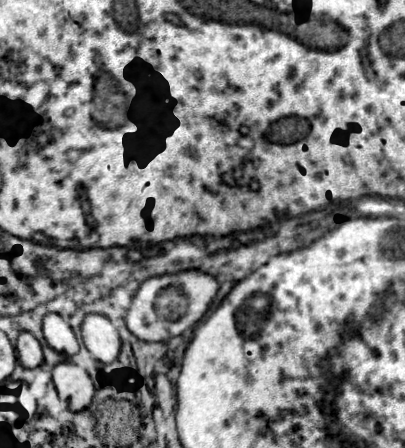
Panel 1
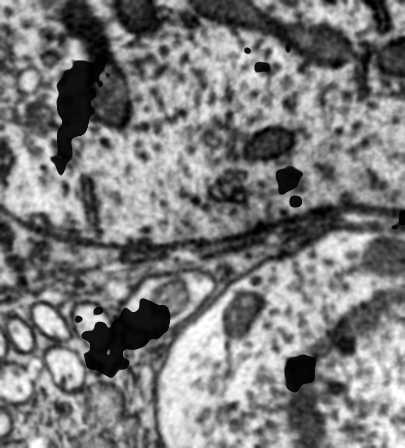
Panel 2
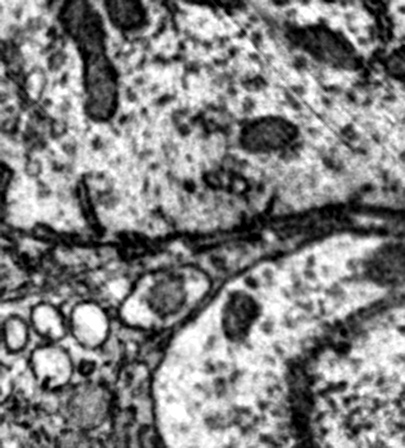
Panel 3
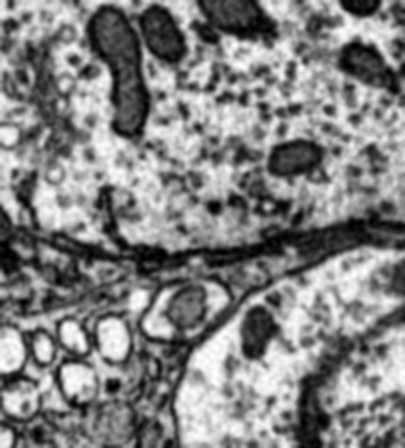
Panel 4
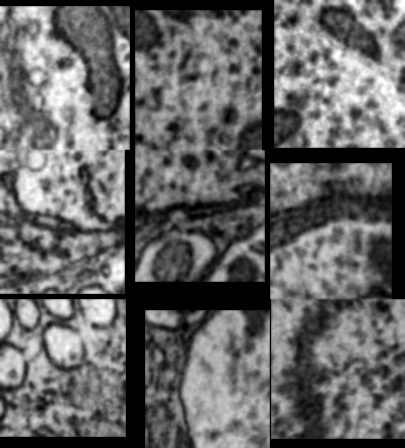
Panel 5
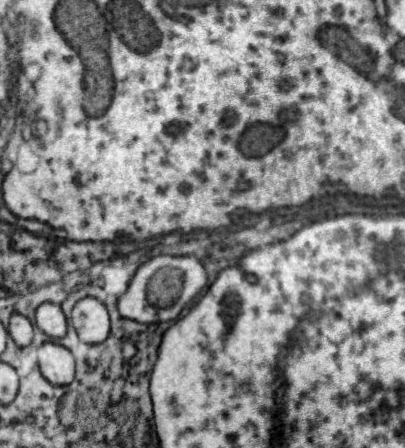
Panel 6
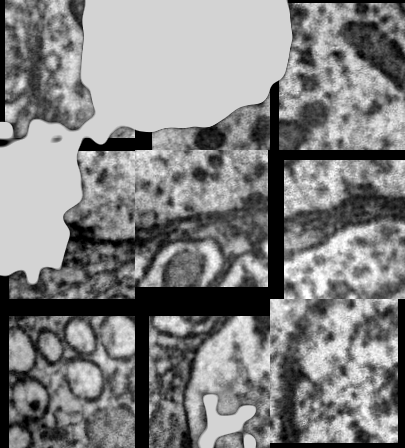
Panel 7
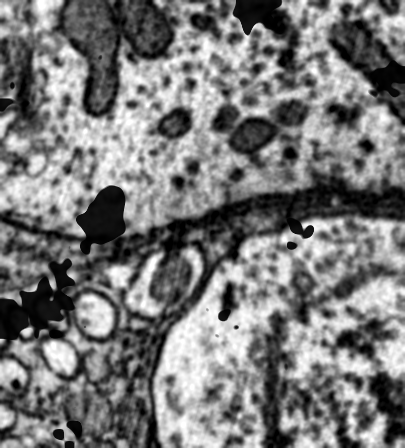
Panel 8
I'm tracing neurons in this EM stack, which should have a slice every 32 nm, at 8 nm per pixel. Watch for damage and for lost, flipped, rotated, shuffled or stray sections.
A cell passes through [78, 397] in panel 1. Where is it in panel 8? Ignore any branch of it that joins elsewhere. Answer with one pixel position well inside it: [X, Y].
[62, 358]

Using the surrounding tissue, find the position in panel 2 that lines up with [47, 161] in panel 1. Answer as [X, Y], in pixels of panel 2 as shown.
[52, 143]

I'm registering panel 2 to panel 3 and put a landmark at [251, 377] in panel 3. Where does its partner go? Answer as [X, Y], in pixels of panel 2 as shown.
[243, 372]

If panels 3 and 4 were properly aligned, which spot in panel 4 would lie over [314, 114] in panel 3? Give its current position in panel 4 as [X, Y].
[342, 134]

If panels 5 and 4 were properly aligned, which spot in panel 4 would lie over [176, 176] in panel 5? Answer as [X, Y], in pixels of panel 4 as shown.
[197, 221]

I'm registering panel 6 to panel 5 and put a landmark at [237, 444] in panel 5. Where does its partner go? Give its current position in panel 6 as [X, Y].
[210, 441]

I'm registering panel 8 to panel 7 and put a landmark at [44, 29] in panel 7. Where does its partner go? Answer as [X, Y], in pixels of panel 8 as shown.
[33, 43]

